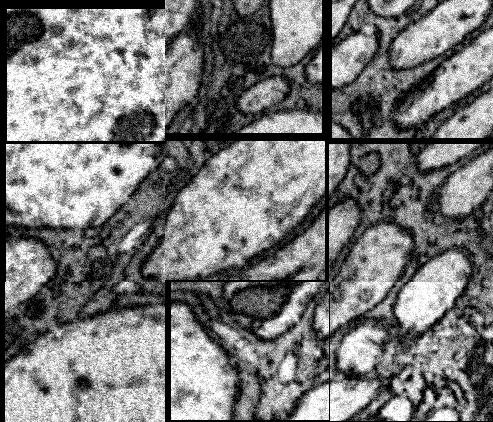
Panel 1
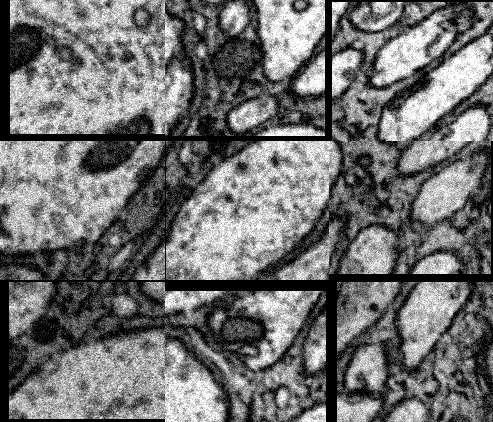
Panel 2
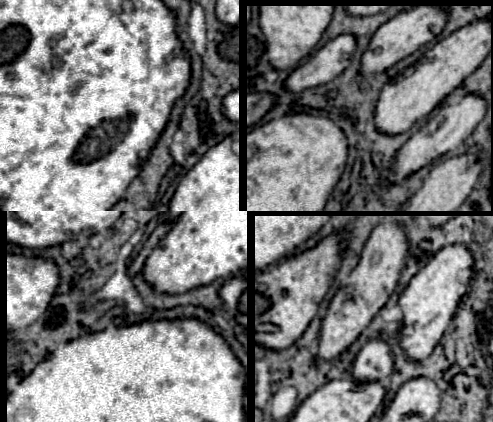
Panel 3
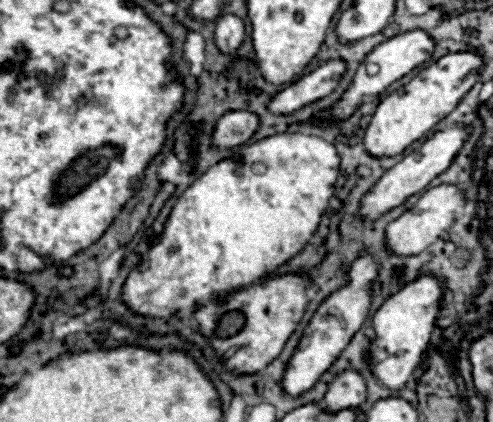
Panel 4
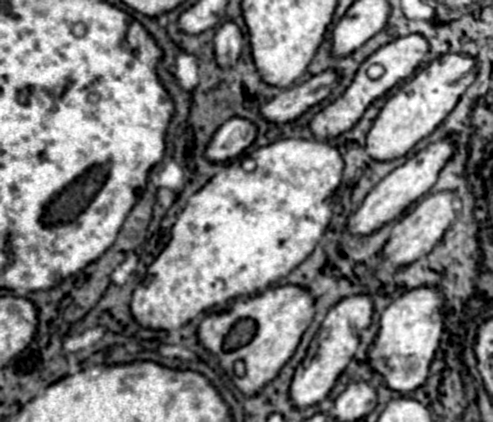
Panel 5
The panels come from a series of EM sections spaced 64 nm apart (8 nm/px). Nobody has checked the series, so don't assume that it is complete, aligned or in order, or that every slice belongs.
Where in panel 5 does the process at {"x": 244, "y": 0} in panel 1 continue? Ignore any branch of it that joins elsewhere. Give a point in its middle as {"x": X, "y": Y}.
{"x": 229, "y": 37}

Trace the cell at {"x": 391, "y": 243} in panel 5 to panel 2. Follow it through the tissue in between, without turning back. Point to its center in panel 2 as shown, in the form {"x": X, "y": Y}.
{"x": 446, "y": 192}

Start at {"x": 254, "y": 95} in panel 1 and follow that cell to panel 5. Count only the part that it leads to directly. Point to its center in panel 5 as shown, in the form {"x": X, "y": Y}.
{"x": 239, "y": 133}

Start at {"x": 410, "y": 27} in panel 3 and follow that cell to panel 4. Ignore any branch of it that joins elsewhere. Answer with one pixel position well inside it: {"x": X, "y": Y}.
{"x": 397, "y": 57}

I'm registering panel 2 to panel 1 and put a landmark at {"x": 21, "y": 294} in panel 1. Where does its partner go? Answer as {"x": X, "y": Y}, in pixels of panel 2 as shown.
{"x": 30, "y": 316}

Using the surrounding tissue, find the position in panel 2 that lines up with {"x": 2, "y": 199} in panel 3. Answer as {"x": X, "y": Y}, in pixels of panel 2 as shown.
{"x": 1, "y": 213}

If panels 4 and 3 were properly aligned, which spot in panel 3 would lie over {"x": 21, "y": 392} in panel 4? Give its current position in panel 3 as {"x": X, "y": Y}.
{"x": 41, "y": 376}

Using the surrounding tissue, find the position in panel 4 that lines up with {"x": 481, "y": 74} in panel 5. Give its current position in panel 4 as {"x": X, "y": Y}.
{"x": 478, "y": 78}

